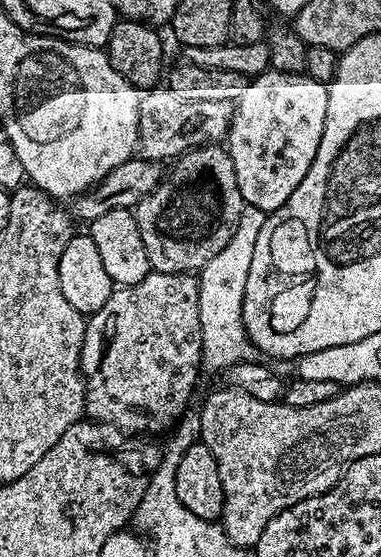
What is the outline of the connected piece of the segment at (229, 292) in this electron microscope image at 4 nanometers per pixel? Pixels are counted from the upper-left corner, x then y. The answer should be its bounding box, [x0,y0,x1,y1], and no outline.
[198,204,267,373]

